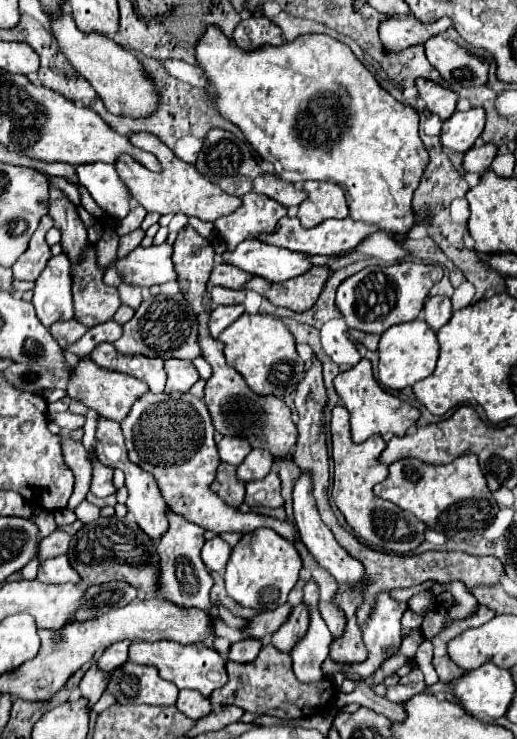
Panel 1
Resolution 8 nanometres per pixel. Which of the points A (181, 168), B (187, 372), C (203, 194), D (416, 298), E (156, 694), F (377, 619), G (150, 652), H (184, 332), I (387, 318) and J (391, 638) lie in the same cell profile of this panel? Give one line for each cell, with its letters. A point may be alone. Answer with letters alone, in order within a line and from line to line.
A C
B
D I
E
F J
G
H

